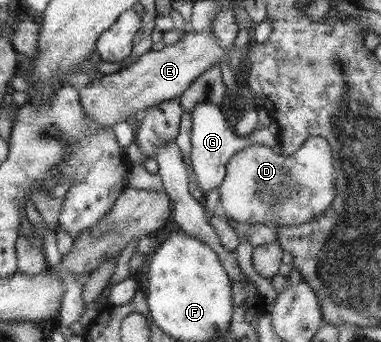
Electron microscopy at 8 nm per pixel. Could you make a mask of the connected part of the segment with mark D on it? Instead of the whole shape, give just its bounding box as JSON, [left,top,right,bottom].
[217,136,334,229]

